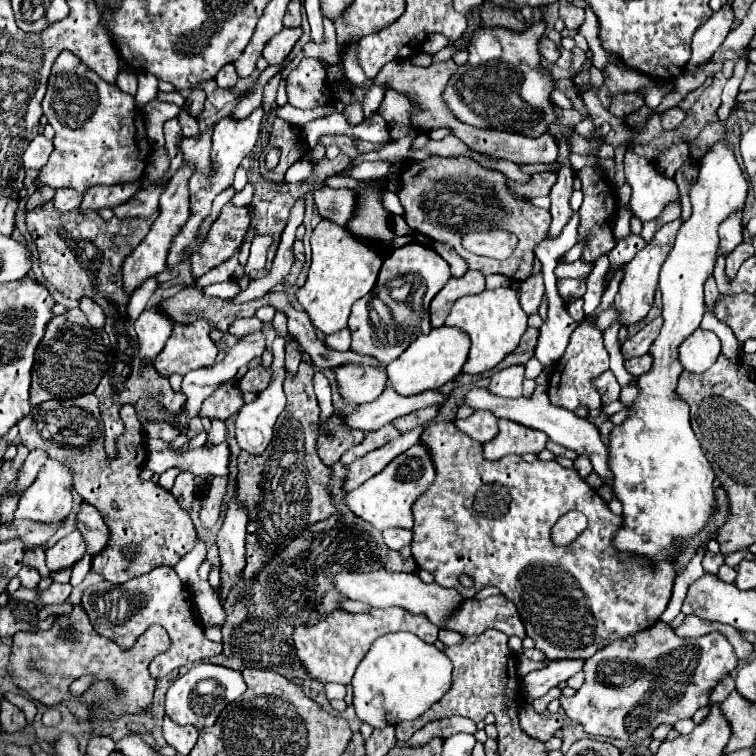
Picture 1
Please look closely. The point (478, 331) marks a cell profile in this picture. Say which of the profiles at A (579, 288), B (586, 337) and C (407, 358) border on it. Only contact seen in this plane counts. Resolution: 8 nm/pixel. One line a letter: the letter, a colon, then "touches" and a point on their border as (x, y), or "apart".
A: apart
B: apart
C: touches (468, 341)

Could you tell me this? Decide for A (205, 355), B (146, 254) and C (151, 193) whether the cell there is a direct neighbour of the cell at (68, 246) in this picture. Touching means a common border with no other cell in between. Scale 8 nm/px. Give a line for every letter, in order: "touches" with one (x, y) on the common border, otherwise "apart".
A: touches (158, 373)
B: touches (131, 254)
C: touches (135, 216)

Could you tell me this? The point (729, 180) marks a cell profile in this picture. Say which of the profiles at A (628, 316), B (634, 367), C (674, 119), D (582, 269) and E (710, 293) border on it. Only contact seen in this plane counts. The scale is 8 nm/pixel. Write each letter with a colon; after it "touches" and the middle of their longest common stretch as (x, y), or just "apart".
A: touches (667, 255)
B: touches (649, 366)
C: apart
D: apart
E: touches (703, 289)

